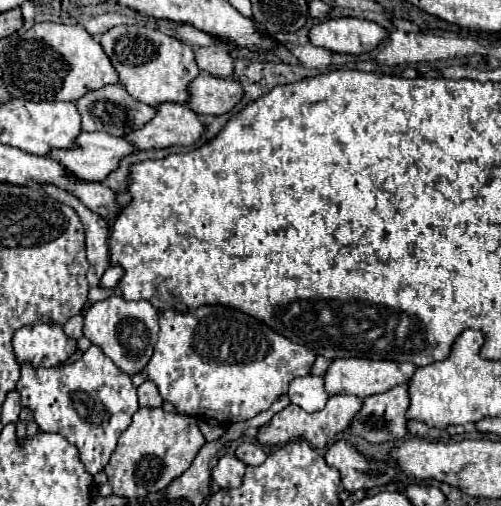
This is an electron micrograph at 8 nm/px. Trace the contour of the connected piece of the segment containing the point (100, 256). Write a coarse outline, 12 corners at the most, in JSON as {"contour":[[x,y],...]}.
{"contour":[[57,185],[43,189],[77,211],[87,241],[91,287],[109,265],[109,221]]}

